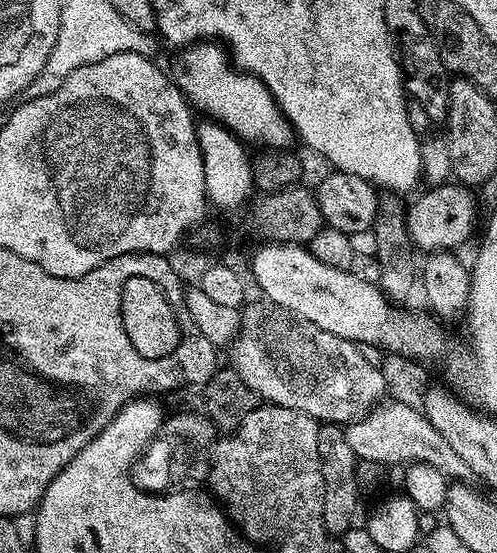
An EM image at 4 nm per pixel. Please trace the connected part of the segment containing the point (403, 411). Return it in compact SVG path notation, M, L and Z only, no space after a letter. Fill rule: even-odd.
M390 405L385 408L376 407L358 422L348 423L344 427L347 444L351 444L351 452L355 452L358 460L364 463L376 463L383 468L397 466L400 462L405 462L404 464L422 462L435 468L449 480L465 480L470 477L467 464L459 460L451 444L447 444L447 440L443 440L443 436L435 432L433 425L427 421L418 407Z

